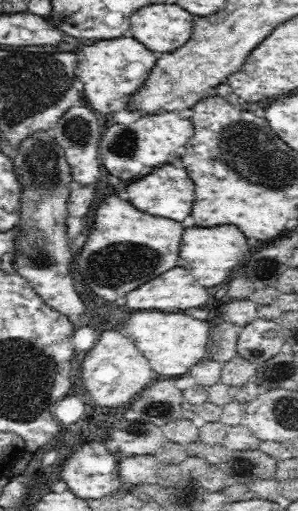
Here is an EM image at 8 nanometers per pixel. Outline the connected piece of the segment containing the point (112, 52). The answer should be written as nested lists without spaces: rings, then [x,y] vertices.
[[[119,37],[109,41],[101,39],[93,45],[87,45],[83,49],[83,59],[78,61],[81,72],[77,77],[84,83],[84,98],[91,104],[92,109],[103,114],[112,115],[119,110],[132,111],[128,105],[129,97],[145,83],[157,58],[153,51],[145,49],[143,43],[133,37]]]

